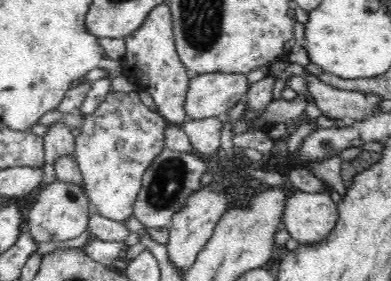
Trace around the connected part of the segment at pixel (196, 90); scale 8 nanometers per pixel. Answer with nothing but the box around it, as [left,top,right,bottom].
[184,72,249,120]

